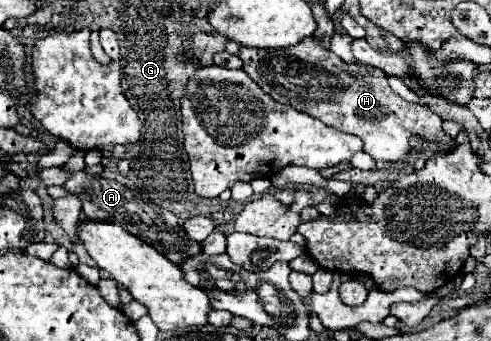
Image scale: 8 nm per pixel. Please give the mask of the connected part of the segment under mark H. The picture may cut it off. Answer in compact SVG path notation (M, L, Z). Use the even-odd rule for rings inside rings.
M305 38L297 46L287 50L255 50L243 46L239 50L239 58L243 60L243 70L277 102L289 104L295 110L301 110L313 118L319 118L331 128L337 128L347 134L355 134L363 140L363 150L373 156L377 162L397 162L397 160L411 160L421 156L423 146L431 146L435 152L447 152L455 146L453 138L443 130L443 120L429 108L401 100L387 82L387 74L375 66L359 66L347 64L341 58L335 58L333 52L323 50L317 46L315 38ZM411 138L423 138L423 144L411 148Z

